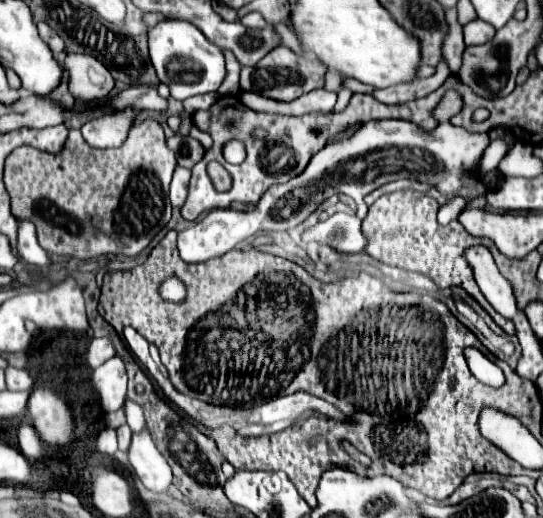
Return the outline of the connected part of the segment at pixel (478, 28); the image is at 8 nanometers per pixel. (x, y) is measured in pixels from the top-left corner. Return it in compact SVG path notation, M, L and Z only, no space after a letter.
M473 20L469 22L465 28L463 28L463 34L465 34L465 44L467 46L475 46L475 44L483 44L483 42L489 42L493 36L495 36L495 30L493 26L489 26L485 20Z

